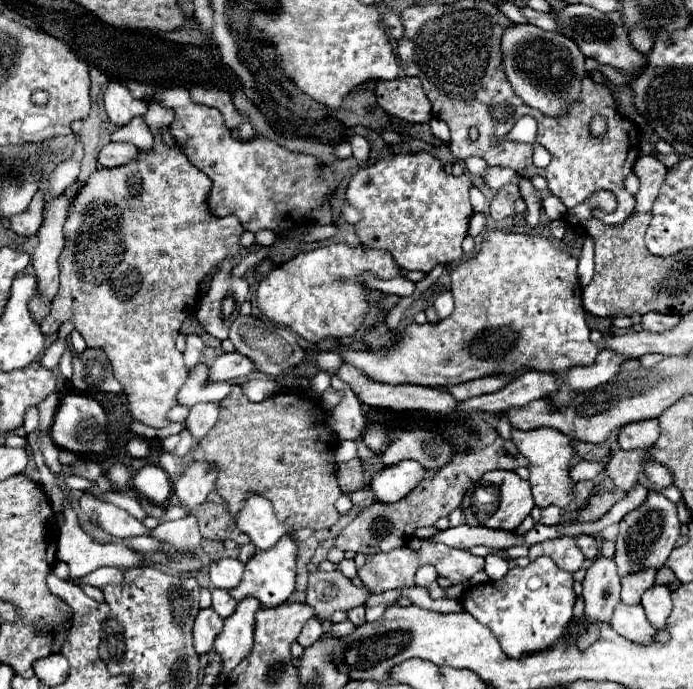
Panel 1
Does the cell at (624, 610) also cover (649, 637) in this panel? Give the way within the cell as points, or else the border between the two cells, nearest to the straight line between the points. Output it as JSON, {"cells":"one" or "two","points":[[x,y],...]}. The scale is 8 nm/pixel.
{"cells":"one","points":[[631,629]]}

